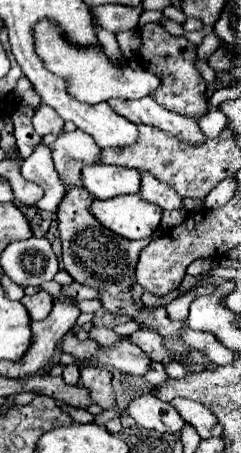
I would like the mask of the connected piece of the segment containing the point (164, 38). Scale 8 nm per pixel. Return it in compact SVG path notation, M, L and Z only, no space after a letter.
M158 22L146 24L142 32L142 54L140 60L146 70L162 78L162 86L152 94L152 98L178 114L184 116L202 116L208 110L208 104L204 100L204 78L200 76L196 68L196 46L188 42L184 36L172 36L168 34Z

